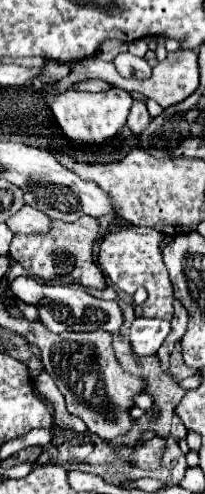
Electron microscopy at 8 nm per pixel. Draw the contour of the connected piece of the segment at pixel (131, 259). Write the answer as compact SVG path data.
M121 228L115 234L109 234L103 238L101 242L101 250L97 254L97 262L103 270L103 274L121 290L133 294L135 288L145 286L149 292L149 298L145 304L141 304L141 308L137 310L137 316L143 318L159 318L159 320L167 320L171 322L173 318L173 288L169 282L169 274L167 268L163 264L163 256L161 256L161 234L153 228Z

